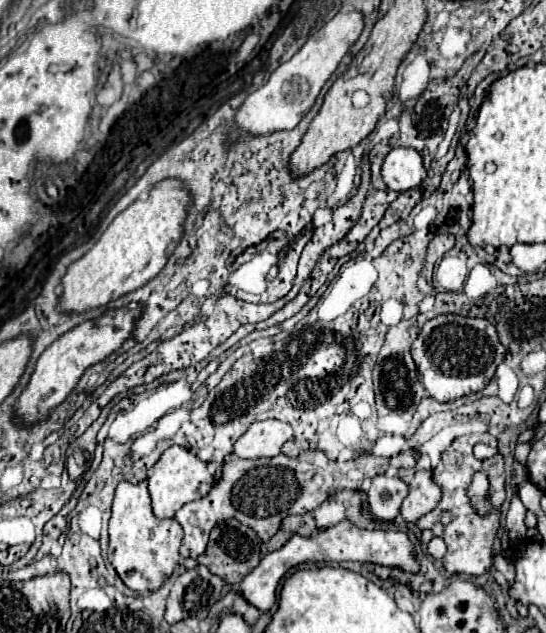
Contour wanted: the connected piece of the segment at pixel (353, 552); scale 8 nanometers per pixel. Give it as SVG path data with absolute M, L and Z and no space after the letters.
M341 520L335 528L321 530L313 534L311 538L303 538L295 534L283 548L267 554L261 564L243 578L243 582L237 586L237 592L257 610L269 612L277 600L277 586L281 578L295 566L301 564L329 564L329 562L343 562L343 560L359 560L359 562L375 562L381 566L397 566L407 572L417 572L419 562L413 556L411 542L405 532L399 530L359 530L349 520Z

